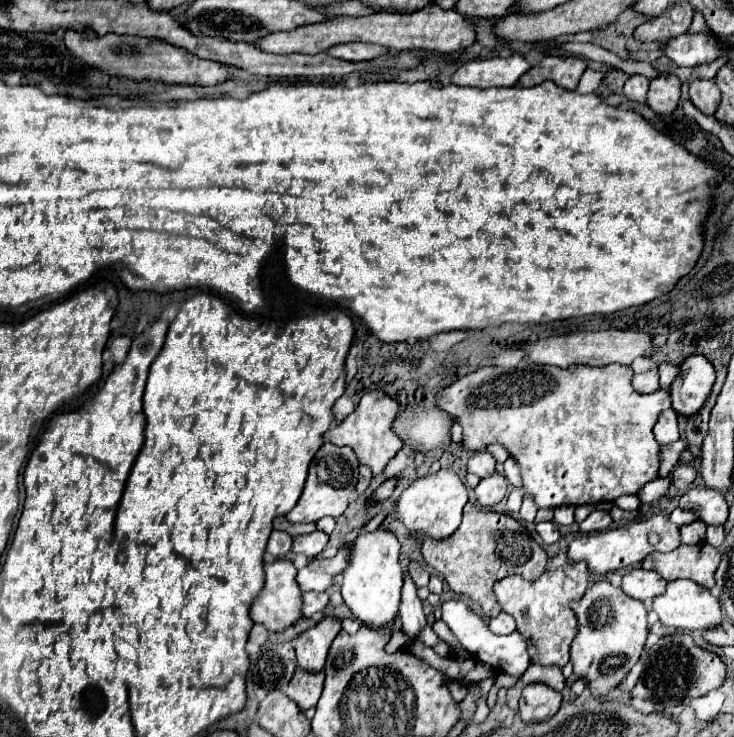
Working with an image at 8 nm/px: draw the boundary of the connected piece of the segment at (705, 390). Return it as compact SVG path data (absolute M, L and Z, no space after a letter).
M691 355L683 365L679 377L671 385L673 409L685 417L697 415L715 383L715 369L703 355Z

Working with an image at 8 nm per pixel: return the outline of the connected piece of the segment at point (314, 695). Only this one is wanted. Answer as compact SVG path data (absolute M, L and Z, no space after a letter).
M305 669L295 671L293 679L287 685L287 695L299 705L301 711L307 711L317 705L323 691L323 671L307 673Z

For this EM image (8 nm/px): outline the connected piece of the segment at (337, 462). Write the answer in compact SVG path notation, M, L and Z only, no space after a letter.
M323 443L309 465L309 477L301 493L299 503L285 515L291 523L315 523L321 517L339 517L347 509L349 495L357 485L359 463L351 447L337 447L333 443Z

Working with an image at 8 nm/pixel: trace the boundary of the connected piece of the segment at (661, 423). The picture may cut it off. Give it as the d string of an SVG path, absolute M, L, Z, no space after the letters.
M667 409L659 415L655 423L655 439L659 445L667 445L679 439L679 429L677 429L677 413L673 409Z

